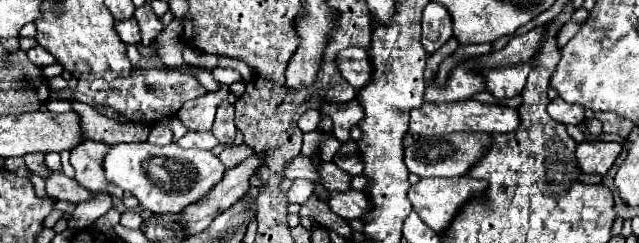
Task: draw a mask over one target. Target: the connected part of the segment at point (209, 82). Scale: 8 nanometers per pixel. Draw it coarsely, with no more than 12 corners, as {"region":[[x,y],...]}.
{"region":[[196,69],[194,75],[208,91],[218,91],[220,83],[208,69]]}

